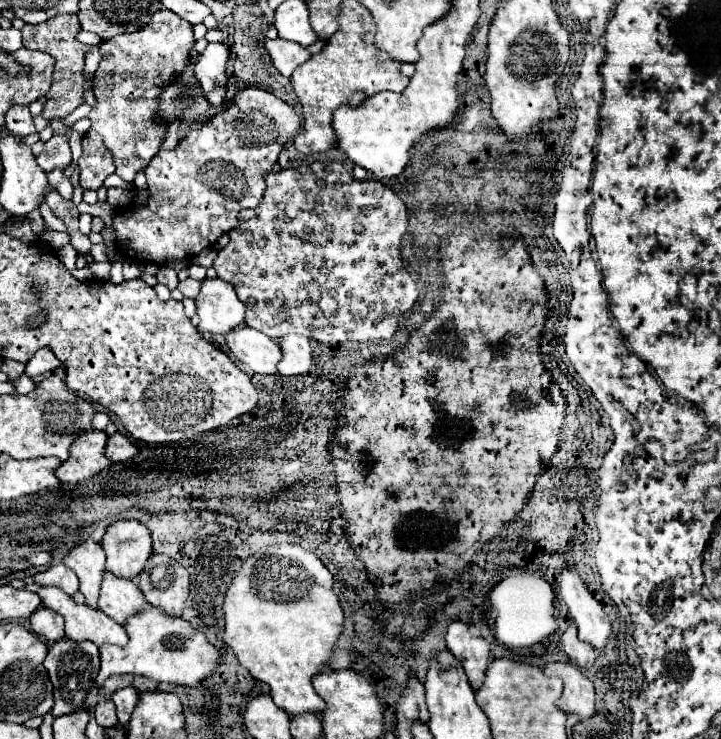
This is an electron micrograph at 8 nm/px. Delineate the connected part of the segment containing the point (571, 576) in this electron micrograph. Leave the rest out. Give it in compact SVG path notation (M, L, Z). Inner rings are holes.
M573 563L563 565L557 593L563 595L561 599L569 607L569 615L579 627L579 637L589 641L595 649L603 649L611 633L611 621L607 619L603 605L587 589Z

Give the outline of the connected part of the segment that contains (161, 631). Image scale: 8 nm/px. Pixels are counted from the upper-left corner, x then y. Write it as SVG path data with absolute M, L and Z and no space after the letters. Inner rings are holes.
M149 607L123 623L129 643L125 647L117 645L101 645L99 647L100 671L97 675L97 686L102 687L103 681L113 673L137 673L151 677L153 681L167 681L175 685L199 685L213 669L219 665L219 649L215 649L207 637L195 631L181 617L173 617L163 609Z

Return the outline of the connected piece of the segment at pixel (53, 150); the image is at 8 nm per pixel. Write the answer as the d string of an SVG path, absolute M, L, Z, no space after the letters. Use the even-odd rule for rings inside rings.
M55 131L53 137L45 143L45 151L37 157L37 163L43 167L43 171L51 171L55 167L65 169L71 163L69 133L67 131Z

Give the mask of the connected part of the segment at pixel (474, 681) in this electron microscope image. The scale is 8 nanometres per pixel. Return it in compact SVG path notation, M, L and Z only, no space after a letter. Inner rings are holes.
M453 621L449 625L445 641L449 651L463 663L471 687L481 687L489 663L489 643L483 637L473 635L469 625L463 621Z

